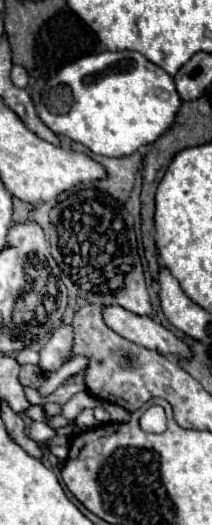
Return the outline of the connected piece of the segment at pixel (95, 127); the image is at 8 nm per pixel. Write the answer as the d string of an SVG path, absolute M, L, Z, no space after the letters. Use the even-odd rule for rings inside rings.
M103 51L99 55L89 55L65 65L55 77L51 77L41 93L41 103L37 113L41 121L57 135L69 137L77 143L83 143L95 155L105 157L125 157L135 153L139 147L153 143L161 133L165 133L175 119L175 113L181 107L181 99L175 91L173 77L167 75L161 67L155 67L137 51ZM153 91L167 91L167 99L159 99Z

